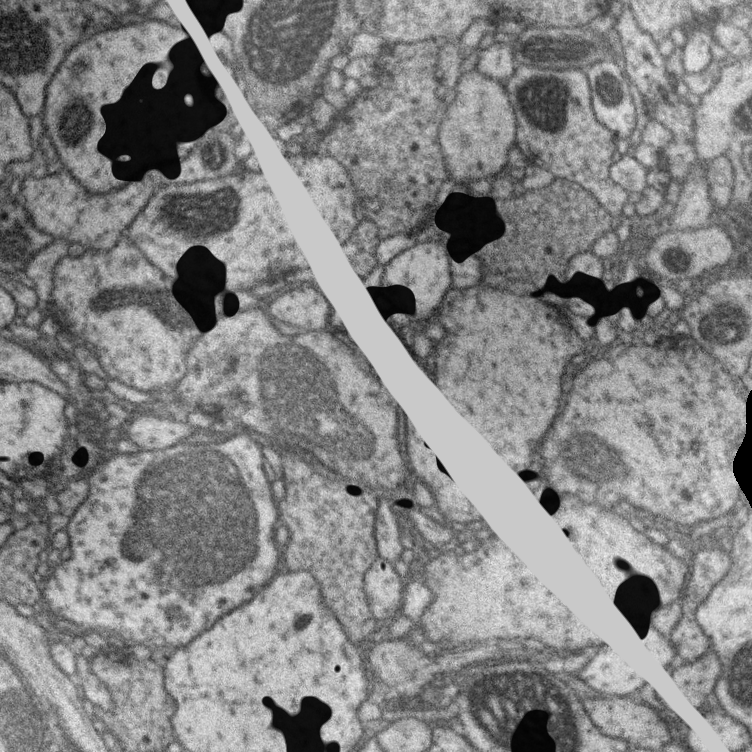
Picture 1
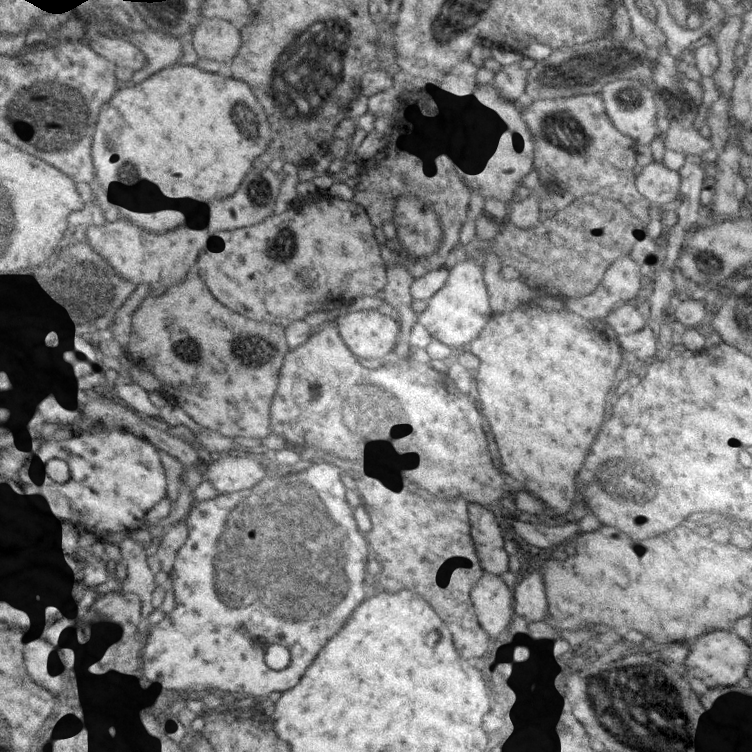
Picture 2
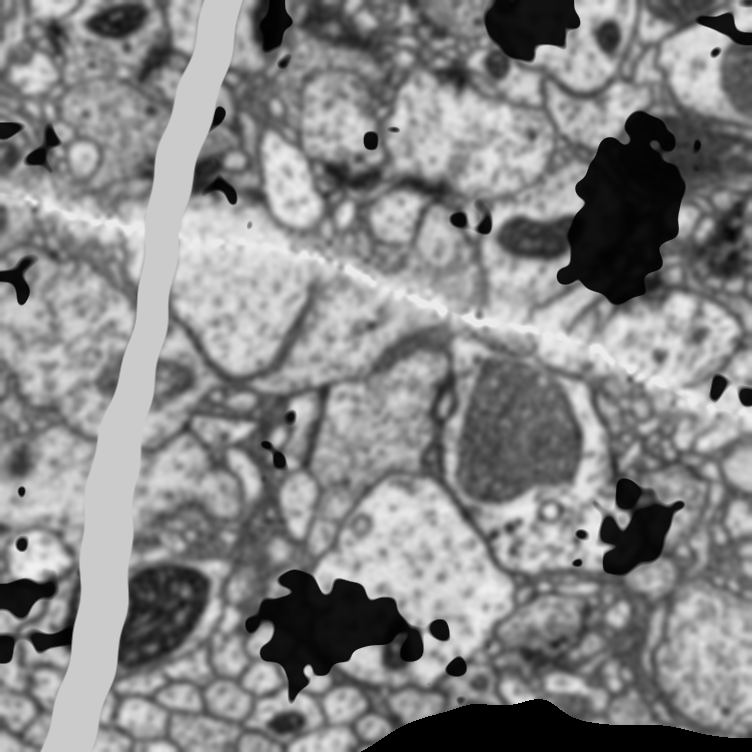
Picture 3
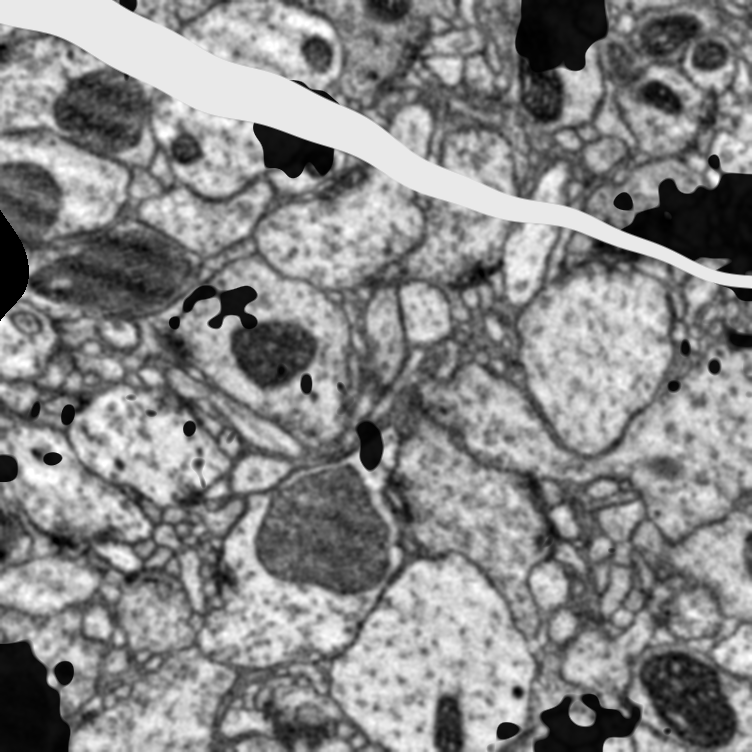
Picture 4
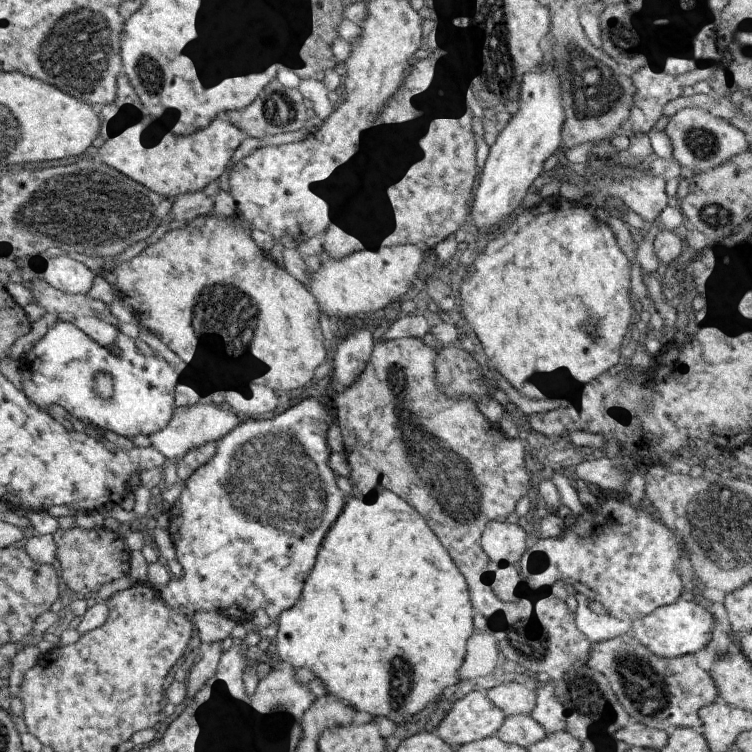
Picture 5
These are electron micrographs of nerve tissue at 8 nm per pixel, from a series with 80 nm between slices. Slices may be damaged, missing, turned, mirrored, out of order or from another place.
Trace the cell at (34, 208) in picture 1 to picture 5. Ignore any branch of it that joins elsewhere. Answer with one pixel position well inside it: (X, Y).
(168, 165)

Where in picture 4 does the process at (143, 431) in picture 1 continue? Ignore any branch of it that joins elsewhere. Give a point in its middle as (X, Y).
(255, 473)

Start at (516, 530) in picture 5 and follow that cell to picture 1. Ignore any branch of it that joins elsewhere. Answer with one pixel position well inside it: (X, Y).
(381, 586)

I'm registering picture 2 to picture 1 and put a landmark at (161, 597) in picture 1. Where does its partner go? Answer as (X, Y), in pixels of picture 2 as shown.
(262, 644)

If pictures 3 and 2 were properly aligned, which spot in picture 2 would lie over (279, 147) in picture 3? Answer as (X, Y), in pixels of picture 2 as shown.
(469, 258)

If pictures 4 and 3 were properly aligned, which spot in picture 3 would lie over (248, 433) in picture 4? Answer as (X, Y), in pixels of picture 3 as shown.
(565, 322)

